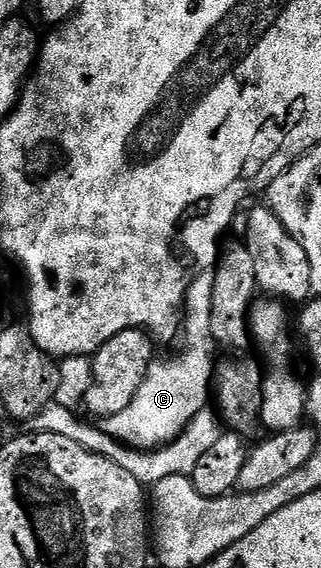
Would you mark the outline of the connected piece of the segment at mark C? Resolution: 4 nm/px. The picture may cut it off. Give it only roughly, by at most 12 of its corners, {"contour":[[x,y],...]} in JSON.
{"contour":[[215,278],[187,286],[181,349],[154,359],[103,429],[128,448],[172,443],[215,384]]}

